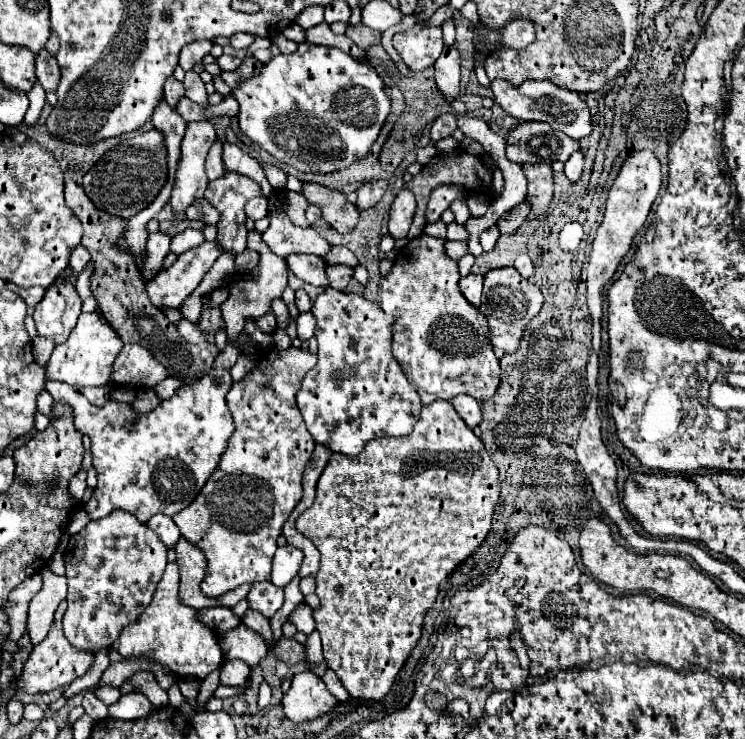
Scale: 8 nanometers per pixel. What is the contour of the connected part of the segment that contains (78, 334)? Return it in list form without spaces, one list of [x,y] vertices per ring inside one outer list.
[[[82,313],[66,343],[56,345],[52,351],[52,357],[46,365],[46,377],[66,381],[74,389],[82,389],[86,385],[104,385],[108,383],[108,369],[112,369],[112,361],[118,357],[122,347],[124,343],[120,335],[114,327],[110,327],[102,313]]]

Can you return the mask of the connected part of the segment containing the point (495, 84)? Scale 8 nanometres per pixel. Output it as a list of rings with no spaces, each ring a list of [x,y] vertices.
[[[494,79],[490,83],[490,89],[494,91],[494,101],[512,117],[518,121],[544,121],[552,125],[552,129],[566,133],[572,139],[582,139],[592,131],[590,123],[590,111],[584,103],[584,97],[580,93],[572,93],[568,89],[562,89],[550,81],[524,81],[522,85],[514,87],[512,83],[504,79]]]

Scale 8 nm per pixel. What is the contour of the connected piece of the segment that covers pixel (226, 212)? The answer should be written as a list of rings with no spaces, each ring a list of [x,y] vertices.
[[[224,173],[220,179],[208,183],[208,189],[204,193],[204,197],[220,211],[220,223],[218,223],[218,237],[216,243],[220,247],[222,253],[230,253],[230,255],[238,255],[246,249],[246,213],[244,213],[244,205],[248,203],[248,199],[252,197],[260,197],[262,189],[256,181],[252,181],[250,177],[238,175],[238,173]]]

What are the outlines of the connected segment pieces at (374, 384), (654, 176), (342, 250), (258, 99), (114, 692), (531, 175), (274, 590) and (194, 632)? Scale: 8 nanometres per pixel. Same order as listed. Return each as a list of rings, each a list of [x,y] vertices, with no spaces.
[[[326,289],[312,303],[312,315],[316,317],[314,337],[318,339],[318,363],[314,369],[306,373],[302,379],[302,387],[296,393],[296,401],[300,413],[306,421],[308,431],[312,433],[316,443],[326,445],[328,449],[344,455],[358,455],[360,449],[378,437],[398,437],[412,433],[418,417],[420,417],[420,397],[416,389],[404,377],[398,361],[394,359],[390,345],[392,333],[390,323],[392,315],[386,315],[378,303],[364,299],[362,295],[344,293],[336,289]]]
[[[634,151],[630,153],[622,167],[618,177],[614,179],[610,191],[608,191],[608,199],[606,199],[606,213],[604,219],[598,227],[598,233],[594,237],[592,243],[592,251],[590,251],[590,259],[588,259],[588,267],[586,267],[586,297],[588,297],[588,309],[592,313],[592,361],[588,361],[588,375],[598,377],[598,353],[600,353],[600,319],[602,319],[602,289],[606,283],[610,283],[618,263],[622,261],[622,257],[628,253],[632,239],[636,235],[636,231],[644,225],[652,203],[658,197],[662,185],[662,171],[660,171],[660,161],[656,159],[654,151]]]
[[[332,245],[330,253],[324,255],[322,259],[326,263],[330,263],[330,265],[334,265],[334,263],[344,263],[344,265],[350,265],[350,267],[356,267],[358,265],[358,259],[346,247],[342,247],[342,245]]]
[[[300,43],[294,53],[274,57],[262,67],[258,77],[244,81],[232,95],[240,103],[238,123],[244,135],[274,155],[280,163],[304,173],[332,173],[362,159],[378,139],[392,107],[392,101],[384,91],[384,81],[372,65],[360,63],[336,47],[320,47],[312,43]]]
[[[104,687],[104,689],[96,689],[94,691],[96,693],[96,697],[104,703],[104,705],[112,705],[116,699],[120,699],[120,691],[118,689],[112,689],[112,687]]]
[[[522,165],[522,169],[528,179],[526,201],[530,203],[528,221],[532,221],[532,219],[548,213],[552,193],[554,193],[552,167],[550,165]]]
[[[256,583],[252,585],[246,599],[252,611],[258,611],[266,619],[272,619],[272,615],[284,605],[284,589],[276,587],[274,583]]]
[[[168,563],[154,591],[152,603],[132,625],[126,625],[122,629],[118,641],[114,641],[112,647],[124,657],[142,657],[148,663],[162,665],[180,677],[206,679],[206,675],[216,671],[224,659],[220,641],[214,629],[200,623],[198,611],[180,601],[178,587],[180,587],[178,565]]]

